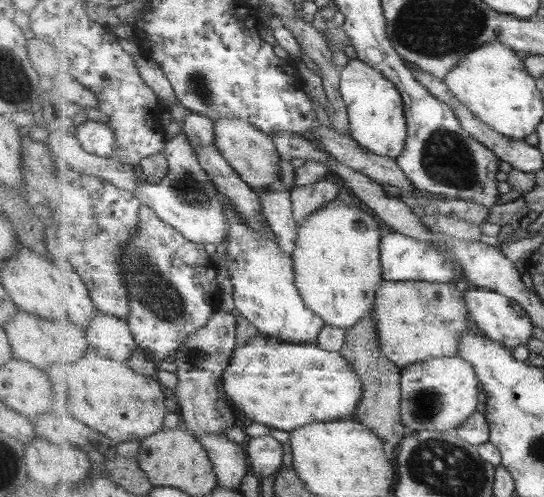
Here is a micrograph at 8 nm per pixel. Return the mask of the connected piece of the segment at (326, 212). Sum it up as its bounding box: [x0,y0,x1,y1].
[292,200,384,329]

